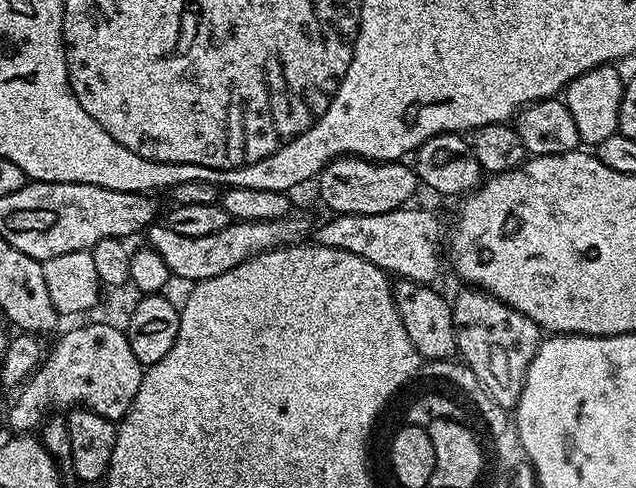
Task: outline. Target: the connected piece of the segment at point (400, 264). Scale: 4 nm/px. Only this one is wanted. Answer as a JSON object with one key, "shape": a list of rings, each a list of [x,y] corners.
{"shape":[[[412,207],[372,215],[336,214],[322,226],[317,225],[310,238],[317,243],[317,247],[331,251],[344,249],[348,253],[358,254],[391,275],[429,285],[435,283],[440,260],[442,264],[441,255],[440,258],[438,256],[440,222],[434,213]]]}

